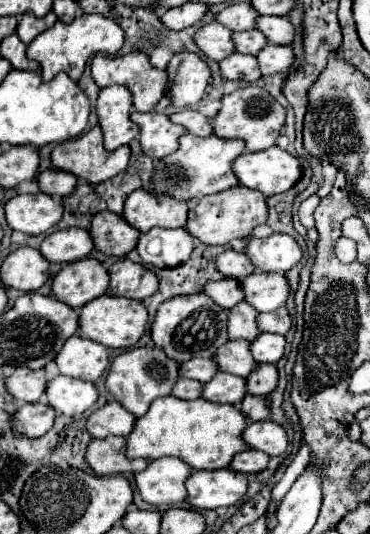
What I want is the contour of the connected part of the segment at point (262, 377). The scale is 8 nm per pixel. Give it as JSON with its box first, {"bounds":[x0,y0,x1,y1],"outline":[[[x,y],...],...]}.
{"bounds":[246,363,278,395],"outline":[[[262,363],[246,377],[246,391],[250,395],[268,395],[278,385],[278,371],[274,365]]]}

